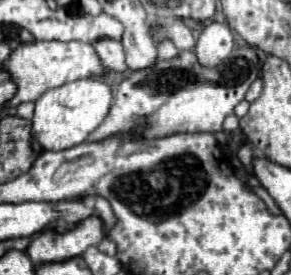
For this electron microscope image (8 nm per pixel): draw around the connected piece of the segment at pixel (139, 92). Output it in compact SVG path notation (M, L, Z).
M249 46L235 48L231 56L225 58L215 68L201 66L191 50L181 50L171 60L157 60L157 66L149 66L149 70L131 72L119 84L107 120L87 140L101 142L101 138L109 138L109 134L121 134L121 130L137 130L141 126L145 126L145 134L149 134L149 138L165 138L165 134L179 134L179 132L221 132L225 116L229 116L233 108L245 98L247 88L257 76L259 76L259 58L257 52Z

